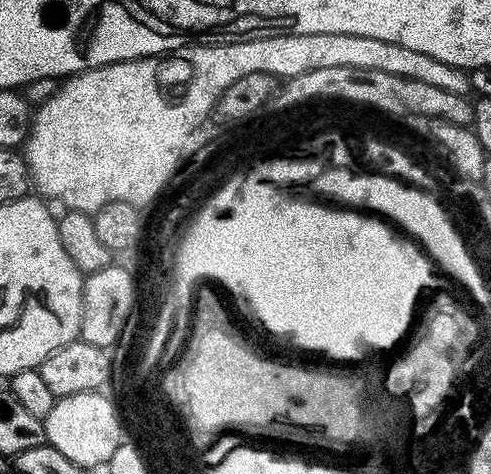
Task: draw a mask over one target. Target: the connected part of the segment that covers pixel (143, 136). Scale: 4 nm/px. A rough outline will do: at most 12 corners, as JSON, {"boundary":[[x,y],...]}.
{"boundary":[[368,36],[188,45],[75,73],[39,109],[33,188],[94,215],[147,201],[223,85],[365,65],[469,76]]}

